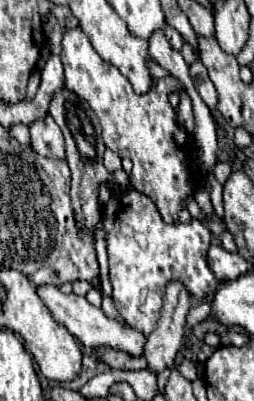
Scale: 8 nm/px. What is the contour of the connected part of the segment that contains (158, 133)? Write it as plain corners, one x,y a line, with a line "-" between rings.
81,28
67,30
63,34
61,62
65,68
67,90
71,90
73,94
79,94
79,98
83,98
91,106
91,110
97,114
99,124
103,128
105,146
109,150
113,150
115,154
125,154
131,158
131,162
133,162
133,172
131,172
133,188
139,190
141,194
147,194
155,202
161,218
167,224
177,222
177,212
181,208
185,208
187,198
191,198
197,190
197,182
189,170
189,154
193,158
193,142
191,142
189,134
177,124
175,110
169,106
169,100
167,100
167,96
173,90
181,90
181,84
173,76
167,76
167,78
155,80
155,88
151,88
147,94
135,94
129,80
125,80
125,76
121,76
121,72
115,66
101,60
101,56
95,52
95,48
91,46
89,38
83,34

